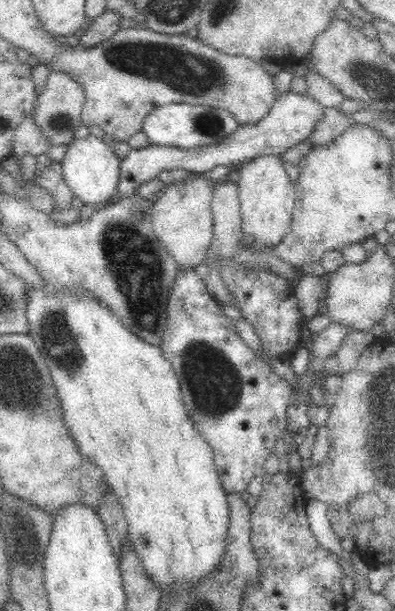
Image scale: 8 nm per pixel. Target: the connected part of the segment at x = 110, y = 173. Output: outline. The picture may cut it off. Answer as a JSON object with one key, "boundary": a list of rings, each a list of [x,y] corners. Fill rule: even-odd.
{"boundary":[[[91,135],[86,139],[75,139],[67,146],[67,152],[60,164],[71,193],[85,205],[107,204],[111,195],[116,193],[120,159],[113,155],[113,151],[101,139]]]}

